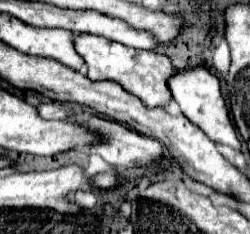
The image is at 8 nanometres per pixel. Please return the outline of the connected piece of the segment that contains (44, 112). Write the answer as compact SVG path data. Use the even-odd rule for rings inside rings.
M41 103L37 107L37 113L43 117L43 119L65 119L67 117L67 109L61 105L61 103Z

